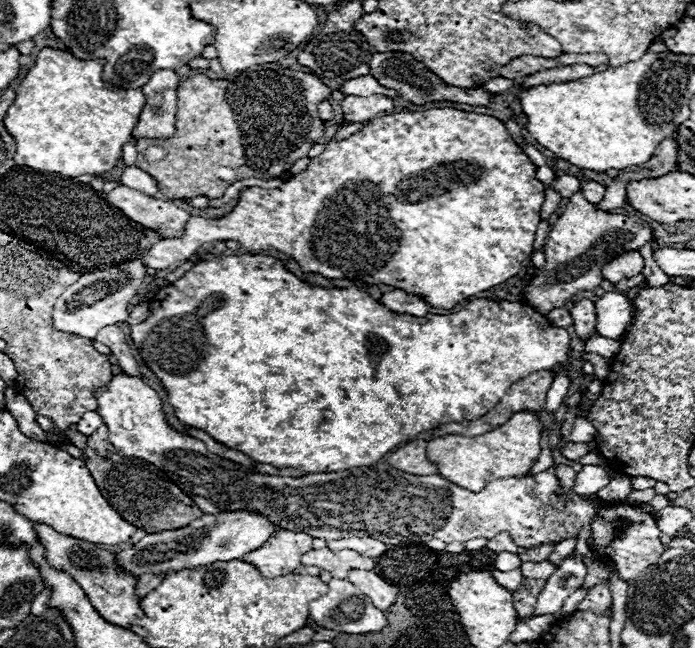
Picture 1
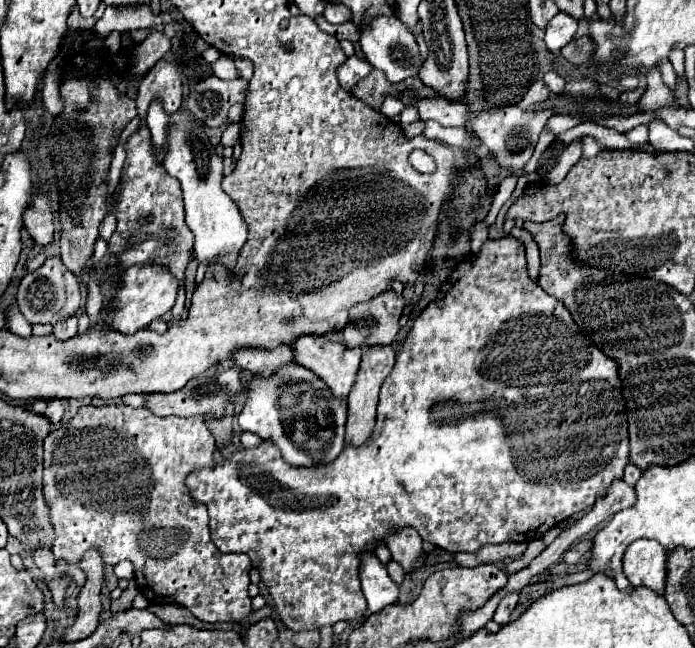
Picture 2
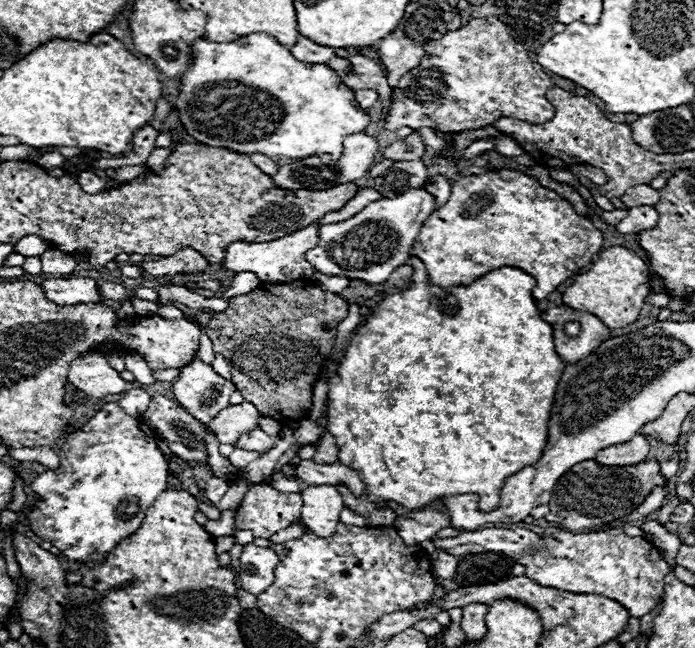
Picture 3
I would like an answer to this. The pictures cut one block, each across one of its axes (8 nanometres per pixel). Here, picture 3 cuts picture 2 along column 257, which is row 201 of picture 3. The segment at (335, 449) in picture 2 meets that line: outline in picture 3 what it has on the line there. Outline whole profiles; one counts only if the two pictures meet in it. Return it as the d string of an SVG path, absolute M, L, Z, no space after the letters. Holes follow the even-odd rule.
M424 188L408 190L408 194L396 198L376 200L344 222L320 226L318 246L308 250L304 256L312 268L322 274L346 276L350 280L358 278L368 284L382 284L398 266L406 264L410 248L432 210L434 196Z

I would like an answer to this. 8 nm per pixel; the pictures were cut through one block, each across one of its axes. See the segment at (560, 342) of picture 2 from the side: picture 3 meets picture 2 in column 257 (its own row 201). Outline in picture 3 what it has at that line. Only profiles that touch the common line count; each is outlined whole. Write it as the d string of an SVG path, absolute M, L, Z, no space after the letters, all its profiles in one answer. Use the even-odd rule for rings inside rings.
M496 170L466 176L452 186L448 202L440 210L432 212L420 228L414 242L414 254L426 264L428 282L434 286L468 286L496 268L514 266L534 276L534 298L542 300L580 268L588 266L592 256L600 252L602 240L600 230L590 220L578 216L574 206L554 190L540 186L534 178L522 172Z

